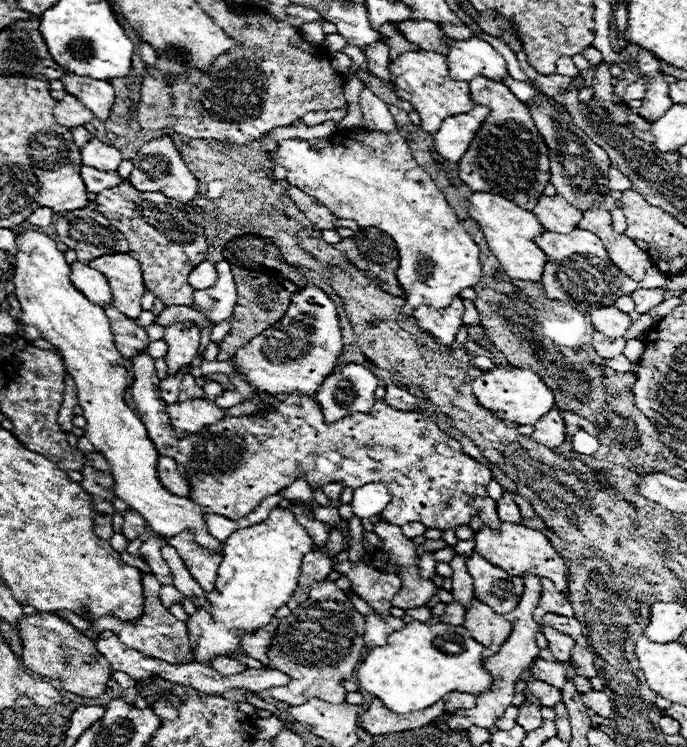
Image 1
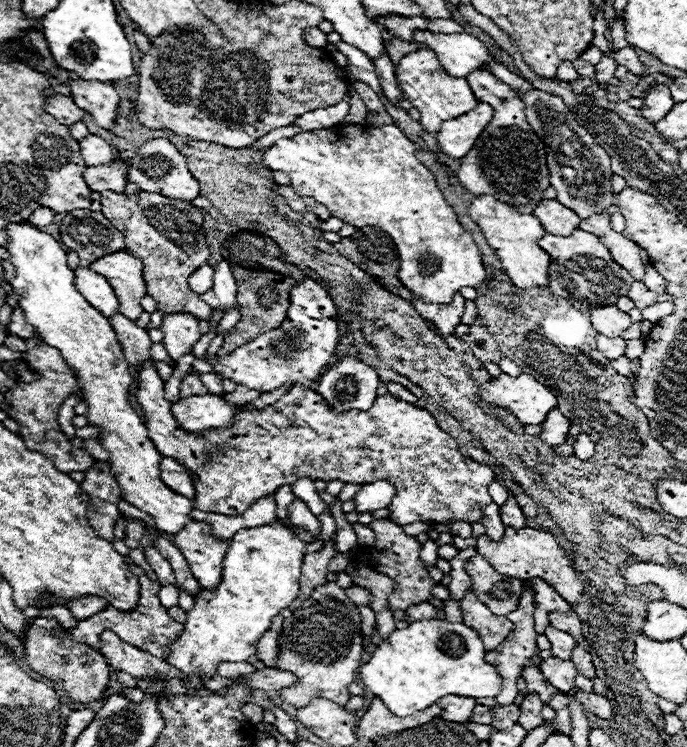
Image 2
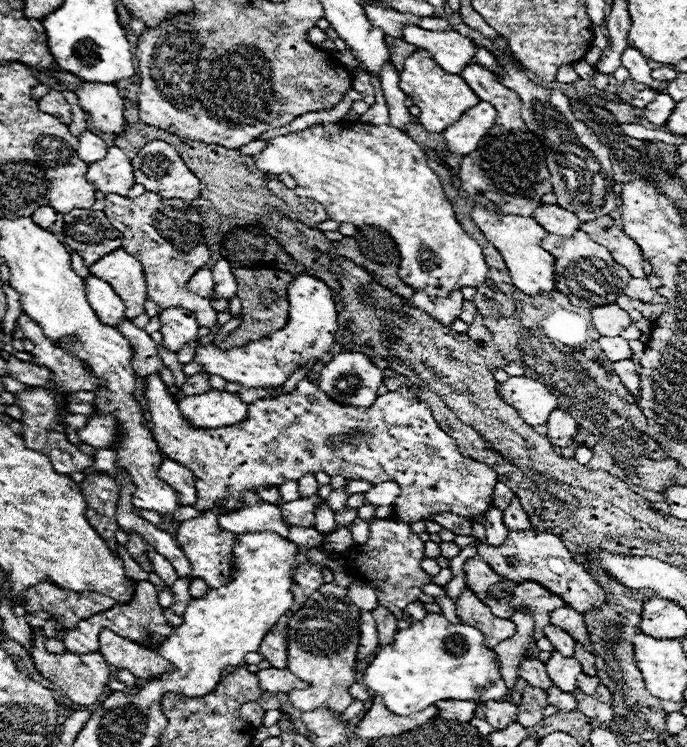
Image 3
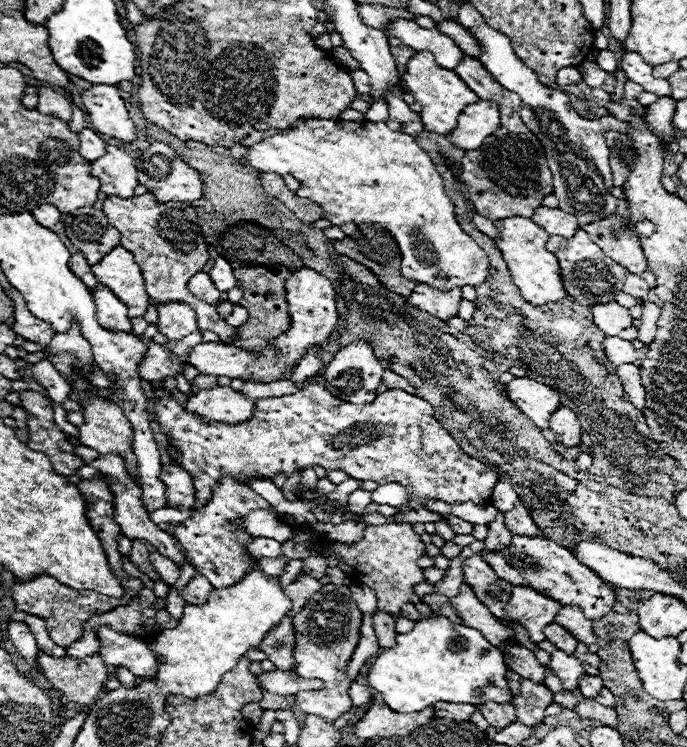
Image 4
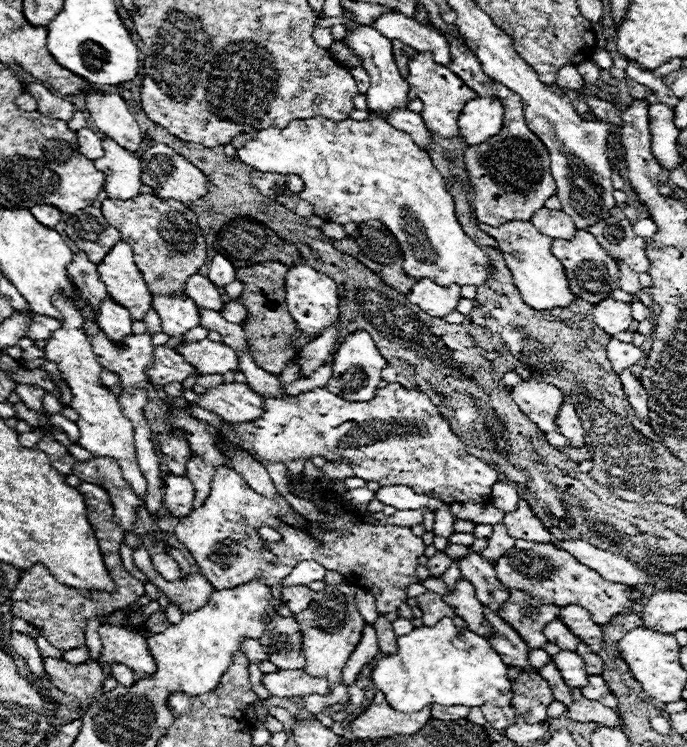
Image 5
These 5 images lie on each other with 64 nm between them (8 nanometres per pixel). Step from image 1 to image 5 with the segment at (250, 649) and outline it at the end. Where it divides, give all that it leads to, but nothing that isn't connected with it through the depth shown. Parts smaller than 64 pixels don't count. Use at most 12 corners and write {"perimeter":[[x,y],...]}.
{"perimeter":[[278,616],[260,644],[280,670],[304,668],[302,632]]}

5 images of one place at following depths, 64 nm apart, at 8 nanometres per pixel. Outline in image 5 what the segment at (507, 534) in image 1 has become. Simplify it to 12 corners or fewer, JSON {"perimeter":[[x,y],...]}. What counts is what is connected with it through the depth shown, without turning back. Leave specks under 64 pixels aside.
{"perimeter":[[516,540],[498,580],[596,624],[644,594],[604,580],[552,542]]}

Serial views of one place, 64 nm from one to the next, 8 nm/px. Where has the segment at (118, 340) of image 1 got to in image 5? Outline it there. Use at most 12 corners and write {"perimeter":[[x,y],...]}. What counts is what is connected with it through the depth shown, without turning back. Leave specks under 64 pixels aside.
{"perimeter":[[154,346],[152,384],[182,382],[198,372],[168,346]]}

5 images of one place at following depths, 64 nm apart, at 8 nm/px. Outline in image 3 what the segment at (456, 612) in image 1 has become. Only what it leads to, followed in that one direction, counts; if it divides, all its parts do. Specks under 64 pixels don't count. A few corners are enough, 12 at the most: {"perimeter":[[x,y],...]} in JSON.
{"perimeter":[[448,596],[436,598],[446,620],[458,618],[456,604]]}

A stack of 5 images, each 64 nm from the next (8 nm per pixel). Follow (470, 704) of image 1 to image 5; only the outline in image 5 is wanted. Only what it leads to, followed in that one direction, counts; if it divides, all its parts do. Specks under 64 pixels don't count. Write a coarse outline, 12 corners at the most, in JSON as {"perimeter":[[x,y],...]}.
{"perimeter":[[432,706],[432,718],[466,718],[466,706]]}

